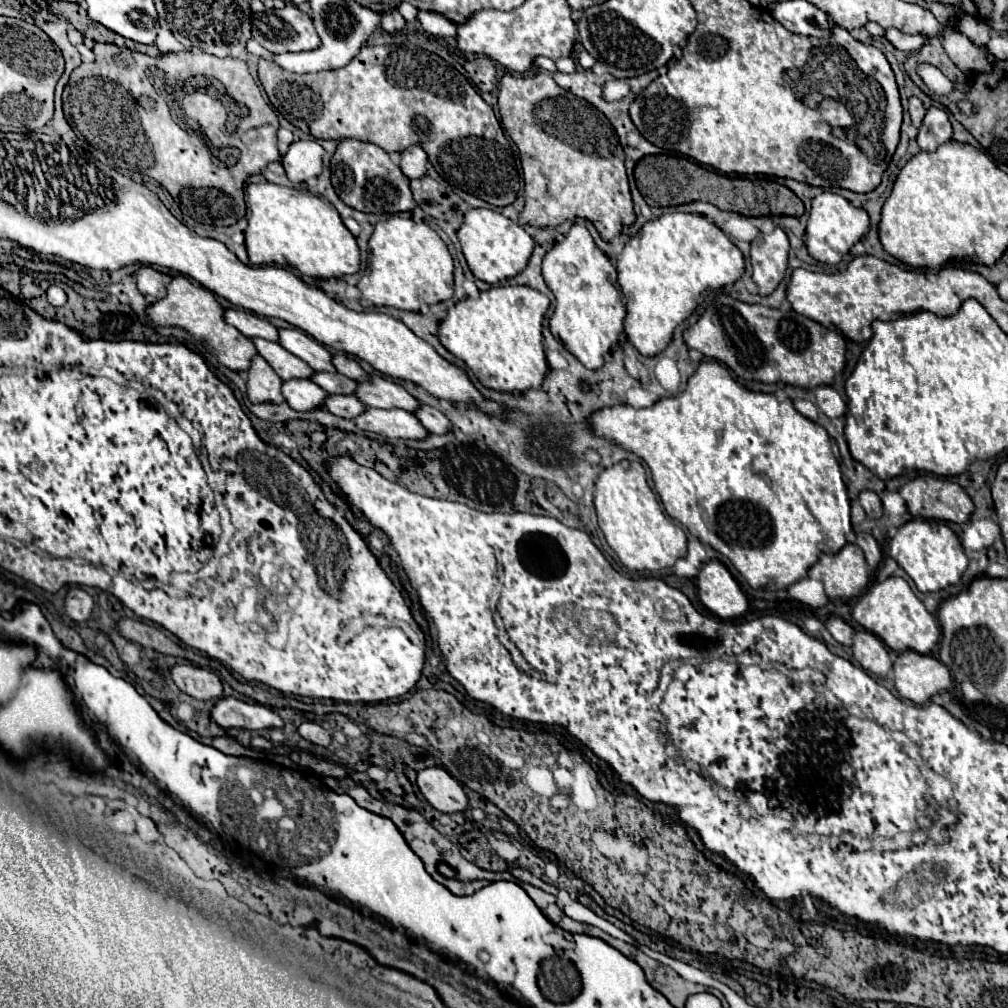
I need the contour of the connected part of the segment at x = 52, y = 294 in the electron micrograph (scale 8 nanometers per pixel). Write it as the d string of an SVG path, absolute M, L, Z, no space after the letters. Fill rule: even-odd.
M50 286L50 288L48 288L48 302L50 302L52 306L64 306L64 304L66 304L66 294L64 294L64 290L58 288L58 286Z

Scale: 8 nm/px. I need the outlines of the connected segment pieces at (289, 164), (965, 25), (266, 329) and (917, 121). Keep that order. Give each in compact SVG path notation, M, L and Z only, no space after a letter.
M298 140L290 144L290 150L282 158L282 166L292 184L304 184L322 172L322 158L324 148L316 140Z
M964 14L958 22L958 30L962 34L966 34L976 46L986 46L986 42L990 40L990 28L976 16L970 16L970 14Z
M226 308L222 318L226 324L234 326L238 332L242 332L248 338L256 336L256 338L276 342L276 328L266 318L260 318L252 312L244 312L244 310L236 310L236 308Z
M910 98L910 100L908 100L908 112L910 112L910 116L912 116L912 126L918 128L918 126L922 124L924 114L926 114L924 104L922 104L918 98Z

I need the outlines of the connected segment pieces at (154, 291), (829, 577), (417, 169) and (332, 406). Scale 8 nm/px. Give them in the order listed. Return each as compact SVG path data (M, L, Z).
M142 266L132 274L132 278L136 280L138 290L144 294L144 298L148 302L164 296L164 280L168 280L168 276L164 276L162 272L158 272L150 266Z
M846 544L836 554L824 554L810 568L808 578L824 584L828 598L856 598L870 582L870 568L860 546Z
M410 146L400 154L400 170L410 180L422 178L426 174L426 164L428 164L428 156L420 146Z
M330 394L324 400L324 406L328 412L352 420L354 416L358 416L360 412L364 412L364 404L360 404L360 400L356 400L356 396L342 396L342 394Z

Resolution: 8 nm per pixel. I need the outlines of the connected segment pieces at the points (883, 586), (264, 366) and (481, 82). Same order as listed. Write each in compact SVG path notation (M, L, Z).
M890 576L884 582L876 582L864 592L862 598L854 604L852 618L868 632L878 636L888 648L894 652L904 652L904 648L912 648L920 654L934 654L940 640L940 626L936 618L924 608L924 604L916 598L912 588L904 578Z
M254 356L248 368L246 378L246 394L252 404L260 402L284 402L284 396L280 396L280 376L272 372L270 364L262 356Z
M484 56L472 58L466 62L464 68L480 92L492 92L496 88L496 82L498 82L496 66L490 58L484 58Z

